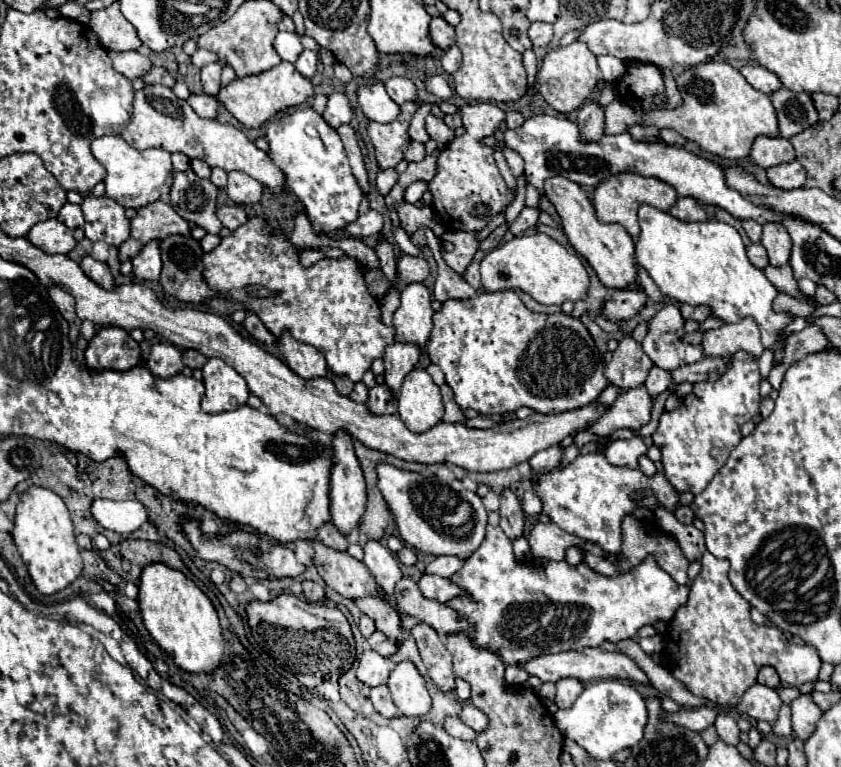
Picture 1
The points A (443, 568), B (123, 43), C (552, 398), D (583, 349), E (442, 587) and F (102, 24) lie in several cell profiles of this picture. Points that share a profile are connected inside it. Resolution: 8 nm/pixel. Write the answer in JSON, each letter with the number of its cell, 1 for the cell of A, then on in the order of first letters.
{"A":1,"B":2,"C":3,"D":3,"E":4,"F":2}

